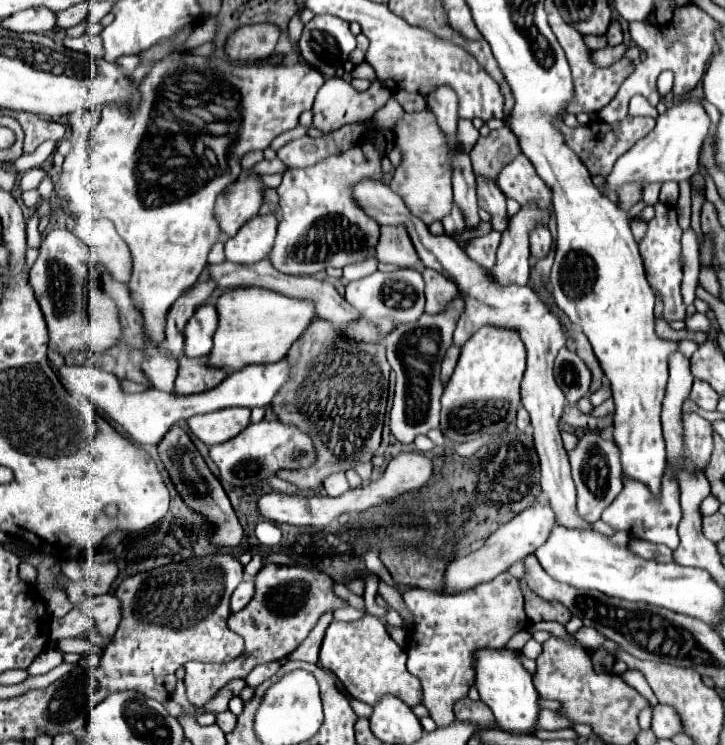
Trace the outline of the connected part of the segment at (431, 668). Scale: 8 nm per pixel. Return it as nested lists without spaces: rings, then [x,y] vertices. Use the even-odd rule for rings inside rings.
[[[502,572],[496,576],[492,582],[480,584],[464,594],[456,596],[440,596],[430,590],[422,588],[410,588],[404,592],[404,602],[408,610],[414,616],[414,622],[408,632],[408,672],[418,676],[422,682],[424,690],[424,706],[430,710],[432,720],[436,726],[446,726],[456,720],[454,716],[454,704],[462,698],[468,696],[468,690],[474,686],[474,648],[482,646],[506,646],[506,642],[520,630],[530,626],[530,618],[524,612],[524,598],[522,598],[522,588],[520,580],[510,576],[508,572]]]

